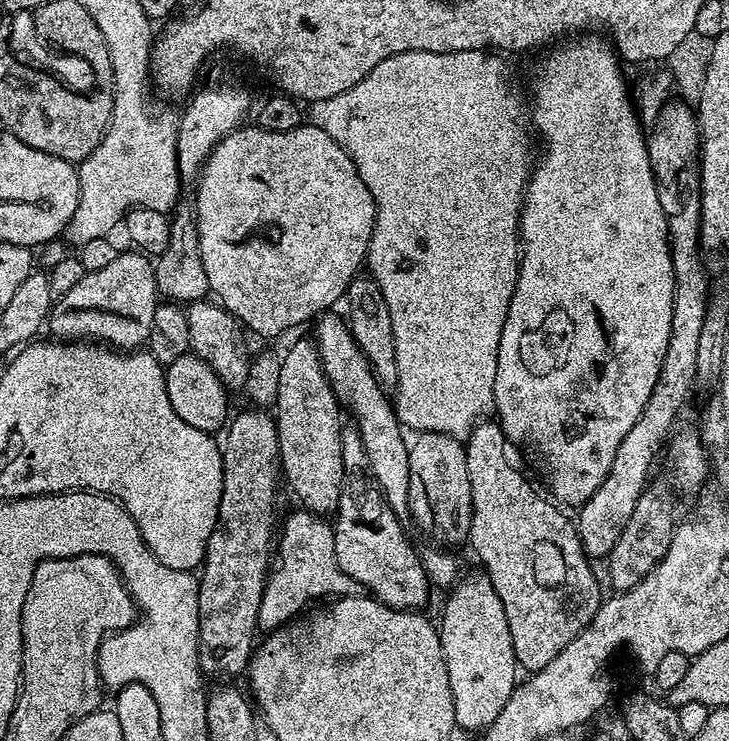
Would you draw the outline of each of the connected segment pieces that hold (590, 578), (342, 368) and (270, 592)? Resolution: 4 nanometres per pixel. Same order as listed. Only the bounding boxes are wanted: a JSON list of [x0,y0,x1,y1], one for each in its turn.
[[466,418,602,674],[315,314,410,522],[257,511,361,630]]

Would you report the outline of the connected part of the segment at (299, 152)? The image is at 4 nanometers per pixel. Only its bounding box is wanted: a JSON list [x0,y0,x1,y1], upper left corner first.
[194,122,376,336]

